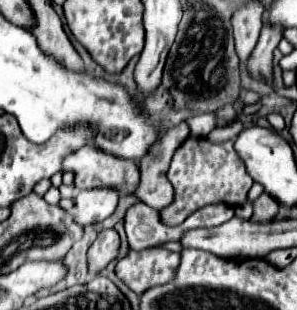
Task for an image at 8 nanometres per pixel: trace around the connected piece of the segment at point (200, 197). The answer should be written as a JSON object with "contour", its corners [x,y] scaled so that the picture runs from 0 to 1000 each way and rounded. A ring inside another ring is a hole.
{"contour":[[[640,432],[586,490],[566,548],[566,581],[579,587],[593,619],[593,658],[572,658],[539,690],[545,710],[579,729],[620,716],[633,690],[714,652],[754,652],[768,665],[822,658],[828,626],[855,594],[848,568],[828,548],[822,516],[788,484],[788,452],[721,465],[694,439],[660,439],[660,432]]]}

